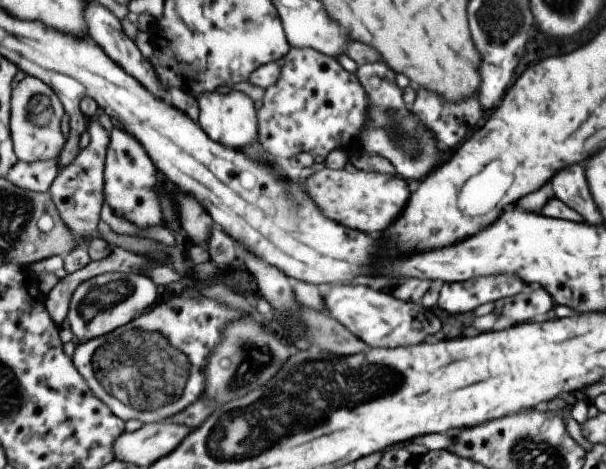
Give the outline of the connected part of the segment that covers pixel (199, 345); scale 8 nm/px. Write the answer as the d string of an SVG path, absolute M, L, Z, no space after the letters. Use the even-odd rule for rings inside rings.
M173 296L162 303L153 304L146 313L142 312L128 325L120 326L108 335L75 343L72 365L84 378L92 395L102 401L119 420L125 422L128 419L136 419L143 424L162 422L162 419L172 417L174 413L182 411L188 403L202 396L204 367L208 363L212 347L220 343L222 329L228 323L240 321L244 317L248 317L244 311L222 307L220 303L204 296L198 299Z

